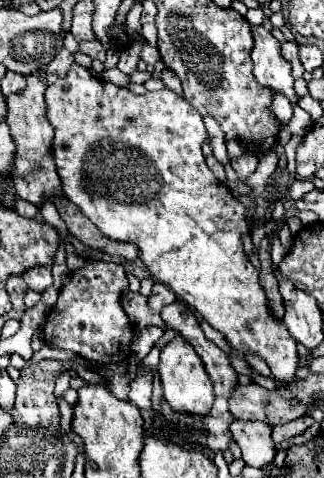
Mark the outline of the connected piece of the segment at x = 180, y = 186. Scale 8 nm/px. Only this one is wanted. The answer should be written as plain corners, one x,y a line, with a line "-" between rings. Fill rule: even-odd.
73,64
71,70
67,72
67,76
63,80
47,86
47,90
45,90
45,106
47,106
47,120
49,120
49,124
55,130
55,164
57,164
59,178
63,182
63,194
67,192
67,198
73,204
77,204
83,210
83,214
105,236
109,236
111,240
117,240
117,242
133,242
133,244
137,244
139,246
139,258
149,268
149,272
161,284
173,288
175,294
179,294
213,328
217,328
231,342
235,356
243,356
247,352
255,352
255,354
259,354
269,364
269,368
271,368
275,380
281,384
281,388
285,388
287,384
295,382
295,370
297,370
297,362
299,362
295,340
291,338
289,330
281,324
281,320
271,320
271,310
267,310
267,298
265,298
265,294
263,294
263,290
259,286
259,270
255,270
251,266
251,262
243,254
243,242
241,242
241,238
243,238
243,230
247,230
247,210
245,210
245,206
205,166
205,156
201,152
201,144
207,140
207,132
205,132
201,114
189,102
185,102
175,92
171,92
169,88
163,88
159,92
147,92
143,96
135,96
133,92
129,92
125,88
119,88
119,86
115,86
111,82
93,78
79,64

